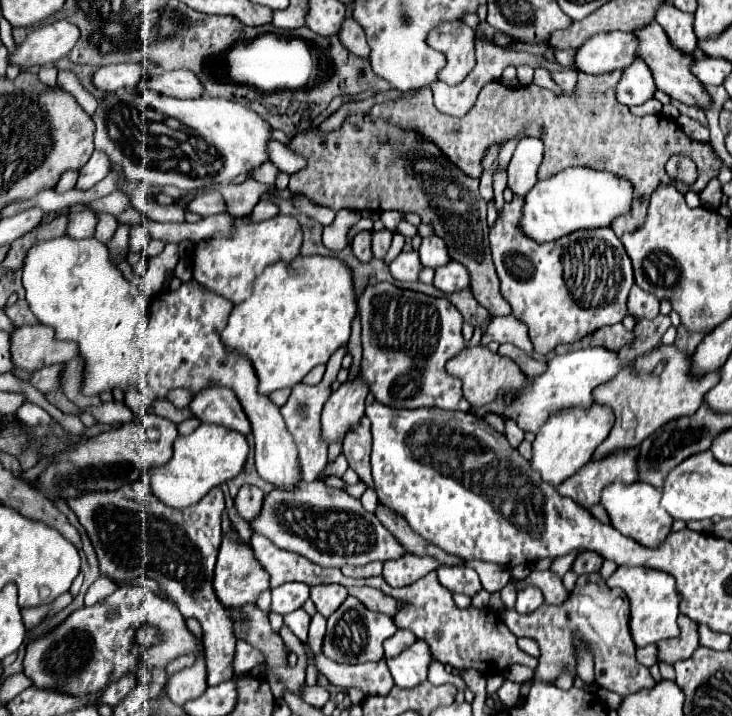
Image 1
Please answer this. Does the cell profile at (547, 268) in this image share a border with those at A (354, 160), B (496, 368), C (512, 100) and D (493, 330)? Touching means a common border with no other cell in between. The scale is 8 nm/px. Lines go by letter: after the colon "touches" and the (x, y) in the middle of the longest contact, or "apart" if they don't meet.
A: touches (496, 273)
B: apart
C: touches (614, 232)
D: touches (526, 328)

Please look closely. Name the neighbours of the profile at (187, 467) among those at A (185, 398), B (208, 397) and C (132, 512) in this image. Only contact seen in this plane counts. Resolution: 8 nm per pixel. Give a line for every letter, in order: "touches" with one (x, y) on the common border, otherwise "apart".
A: apart
B: touches (225, 427)
C: touches (170, 505)

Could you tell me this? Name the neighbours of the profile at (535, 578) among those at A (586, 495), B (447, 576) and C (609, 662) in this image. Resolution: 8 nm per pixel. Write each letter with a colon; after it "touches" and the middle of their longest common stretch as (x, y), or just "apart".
A: apart
B: apart
C: touches (558, 604)

